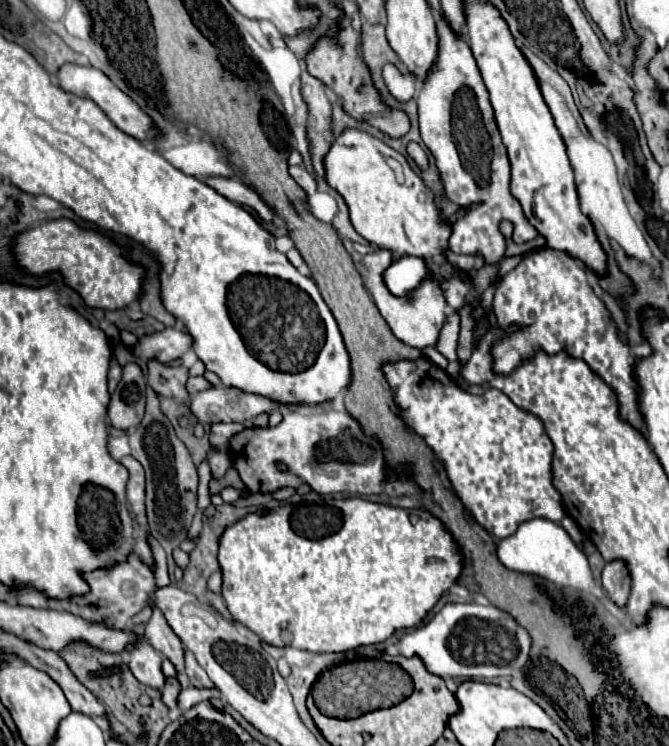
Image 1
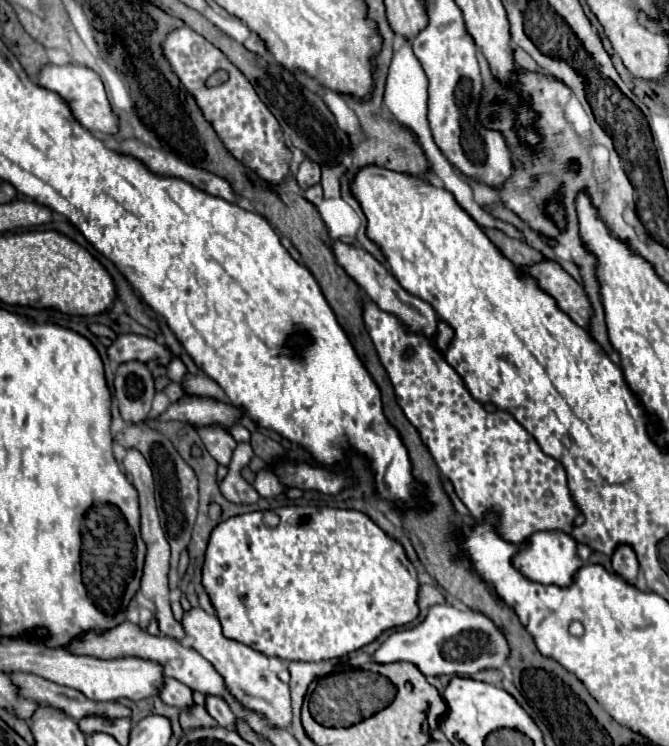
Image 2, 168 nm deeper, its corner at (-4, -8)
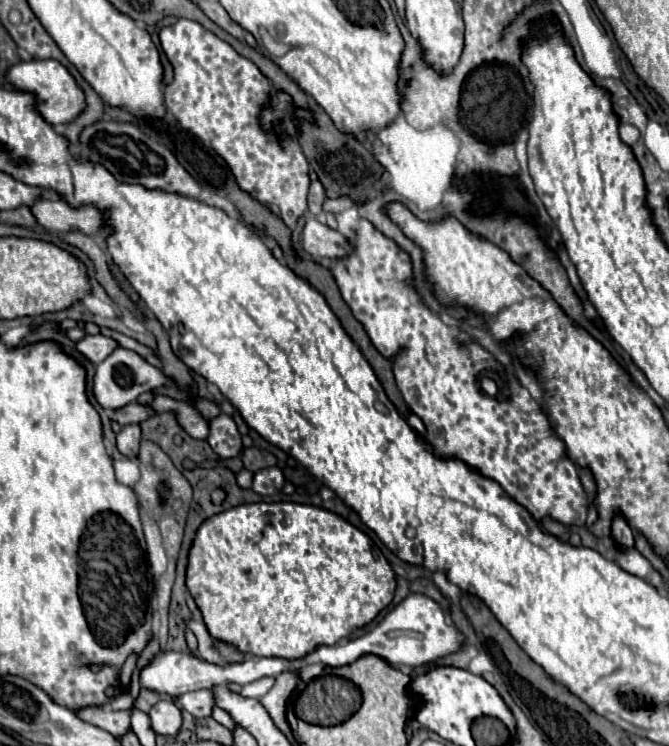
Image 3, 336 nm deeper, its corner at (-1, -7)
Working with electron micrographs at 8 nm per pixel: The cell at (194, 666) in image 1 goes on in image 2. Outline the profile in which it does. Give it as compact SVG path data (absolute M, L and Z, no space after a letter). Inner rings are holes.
M206 694L206 704L204 704L204 706L206 706L208 714L210 714L220 726L234 730L234 720L236 720L236 716L234 716L232 708L228 706L228 702L224 702L224 698L220 698L220 696L216 696L216 694Z

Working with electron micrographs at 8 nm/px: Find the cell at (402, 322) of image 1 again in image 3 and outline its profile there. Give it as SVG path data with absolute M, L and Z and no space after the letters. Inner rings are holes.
M309 219L305 223L303 233L301 233L301 247L313 259L317 257L337 259L351 253L347 239L337 229L331 229L329 225L319 223L317 219Z

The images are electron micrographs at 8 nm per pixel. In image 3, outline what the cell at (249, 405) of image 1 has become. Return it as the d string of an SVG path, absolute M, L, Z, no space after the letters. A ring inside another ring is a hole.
M129 403L121 409L115 409L113 411L113 421L117 421L121 427L129 425L129 423L139 423L139 421L145 421L149 415L155 415L153 409L149 409L147 405L139 405L139 403Z

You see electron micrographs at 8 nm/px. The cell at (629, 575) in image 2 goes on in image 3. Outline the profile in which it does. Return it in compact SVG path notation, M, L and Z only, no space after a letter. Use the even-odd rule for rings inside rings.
M617 513L617 517L613 517L613 525L611 525L611 533L613 533L613 541L621 547L633 547L633 529L631 525L625 521L625 517L621 517L621 513Z

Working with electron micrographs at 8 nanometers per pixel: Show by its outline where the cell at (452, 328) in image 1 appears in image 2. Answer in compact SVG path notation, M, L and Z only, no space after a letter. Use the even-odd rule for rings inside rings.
M440 320L438 330L436 330L436 346L438 346L438 350L446 352L450 342L452 342L452 338L454 338L454 330L444 320Z

